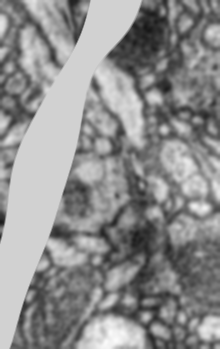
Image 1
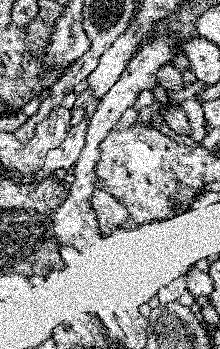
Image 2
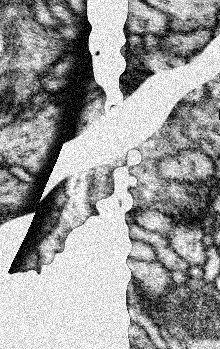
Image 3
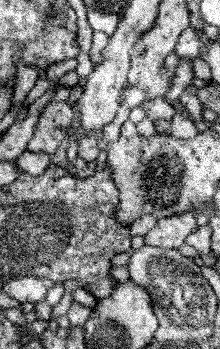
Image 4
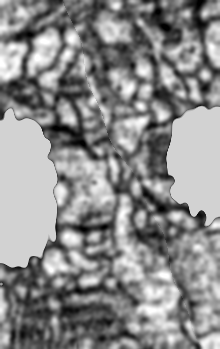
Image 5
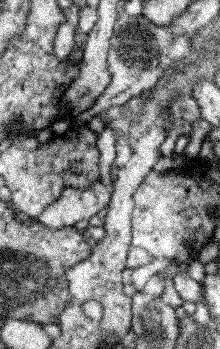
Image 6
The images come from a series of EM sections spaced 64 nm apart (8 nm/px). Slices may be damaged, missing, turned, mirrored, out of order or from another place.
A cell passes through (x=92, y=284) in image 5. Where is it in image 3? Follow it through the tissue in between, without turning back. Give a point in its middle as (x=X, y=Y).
(x=154, y=279)

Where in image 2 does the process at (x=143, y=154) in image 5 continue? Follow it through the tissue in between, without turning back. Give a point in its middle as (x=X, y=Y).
(x=28, y=158)

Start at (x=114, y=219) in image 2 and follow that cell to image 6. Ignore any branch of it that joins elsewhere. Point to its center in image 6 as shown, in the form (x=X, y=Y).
(x=137, y=257)

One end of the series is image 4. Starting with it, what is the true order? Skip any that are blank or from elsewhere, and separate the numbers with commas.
4, 1, 2, 6, 3, 5

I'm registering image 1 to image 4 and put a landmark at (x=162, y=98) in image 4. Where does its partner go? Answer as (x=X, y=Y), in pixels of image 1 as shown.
(x=22, y=114)

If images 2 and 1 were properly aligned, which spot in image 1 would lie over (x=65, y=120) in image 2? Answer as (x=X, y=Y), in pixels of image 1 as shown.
(x=161, y=146)

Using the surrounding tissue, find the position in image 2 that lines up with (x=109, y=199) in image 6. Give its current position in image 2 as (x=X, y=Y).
(x=79, y=151)

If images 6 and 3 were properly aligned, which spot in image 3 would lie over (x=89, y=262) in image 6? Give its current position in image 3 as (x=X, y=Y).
(x=53, y=229)

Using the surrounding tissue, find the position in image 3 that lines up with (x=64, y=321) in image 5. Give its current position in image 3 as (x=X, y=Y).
(x=180, y=308)

